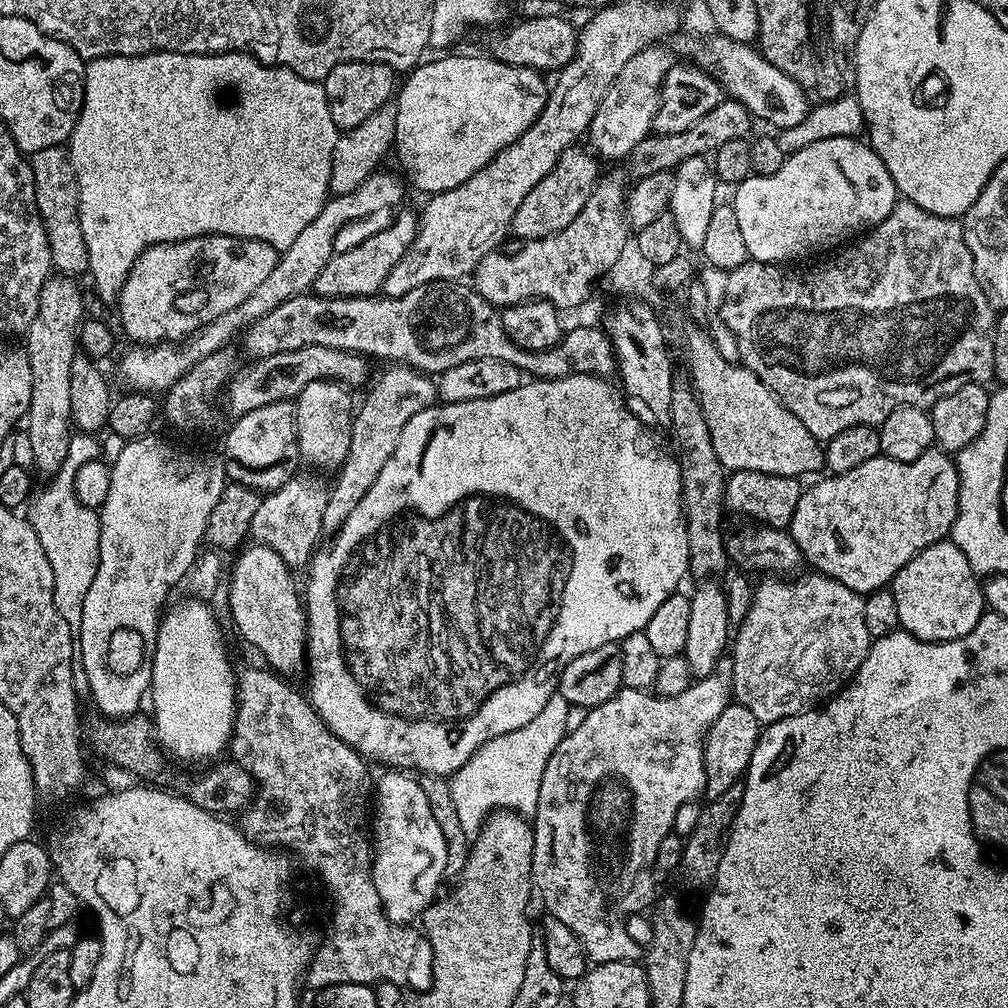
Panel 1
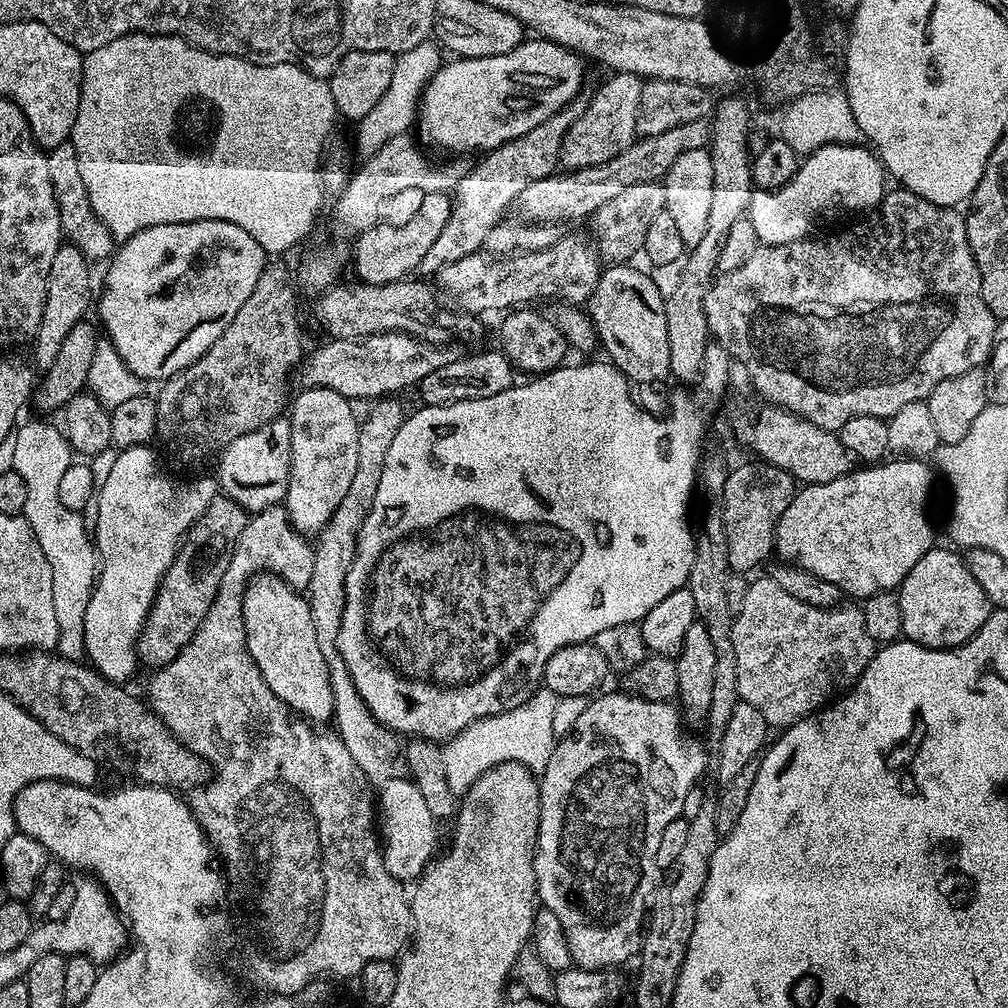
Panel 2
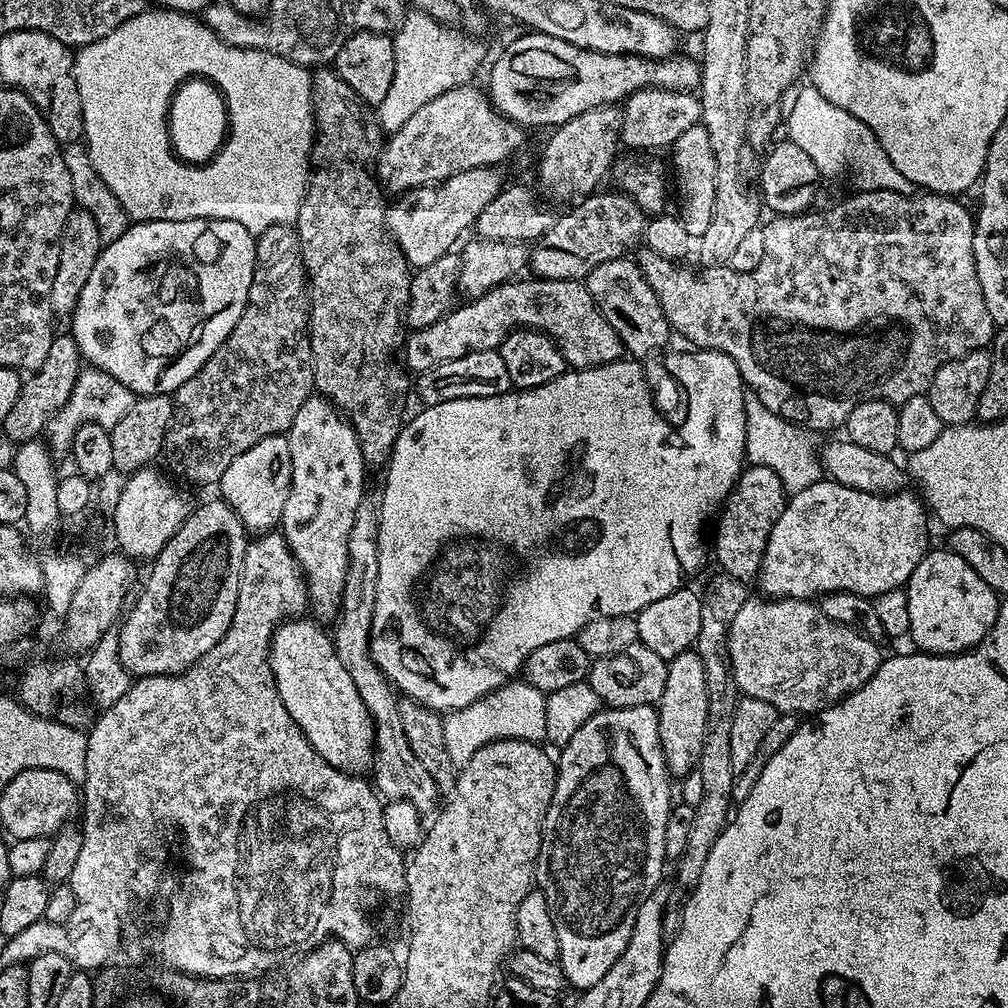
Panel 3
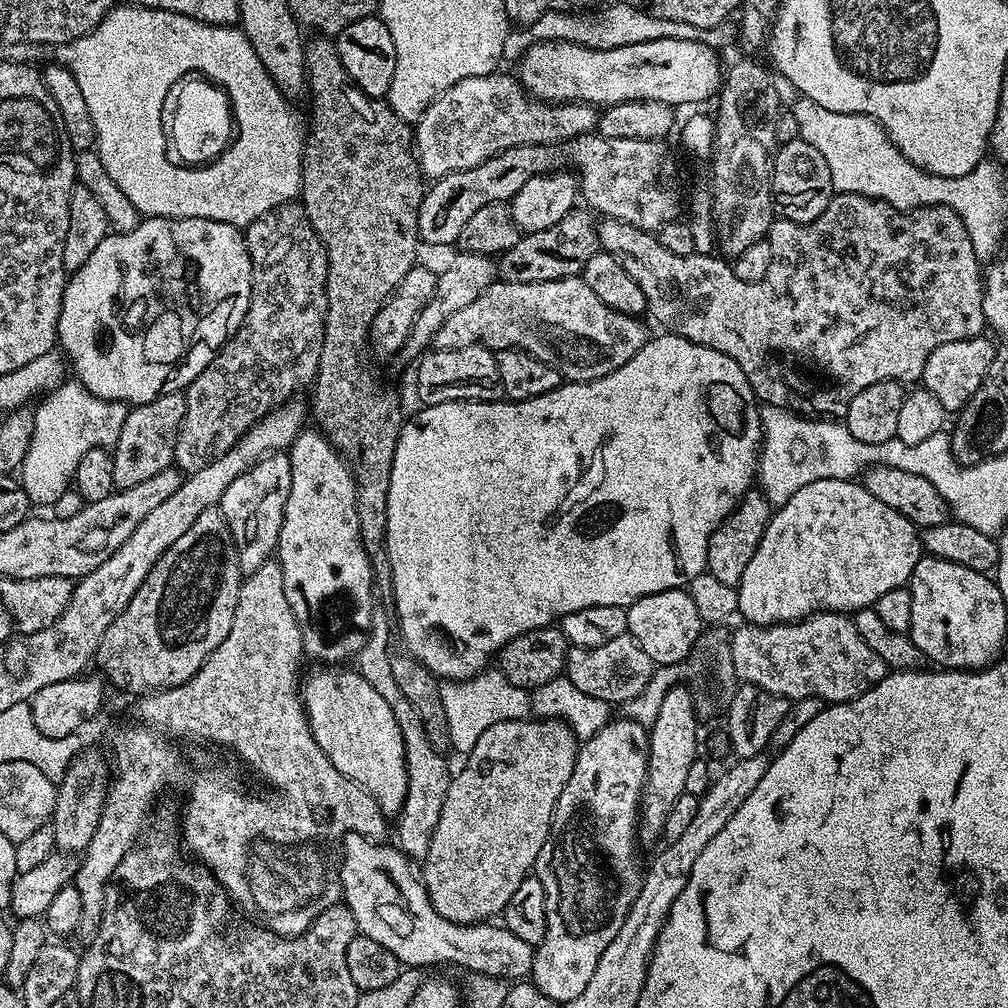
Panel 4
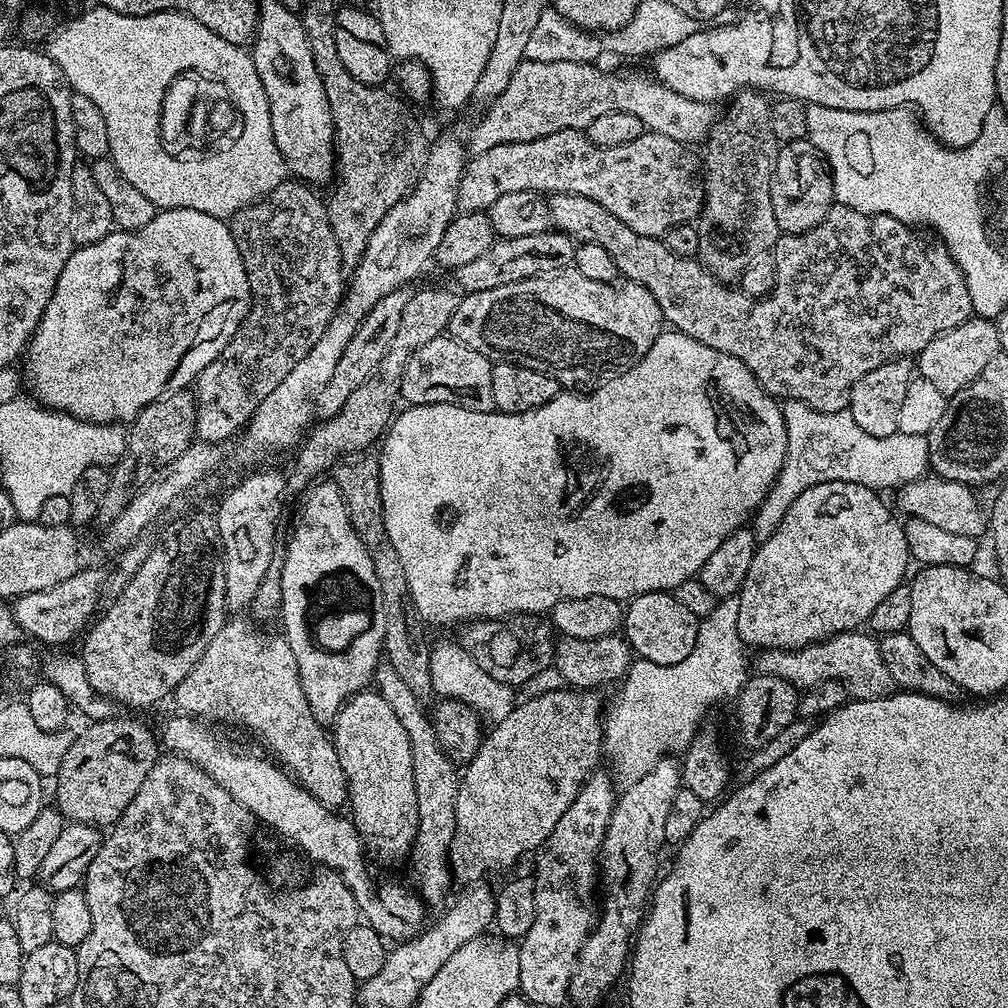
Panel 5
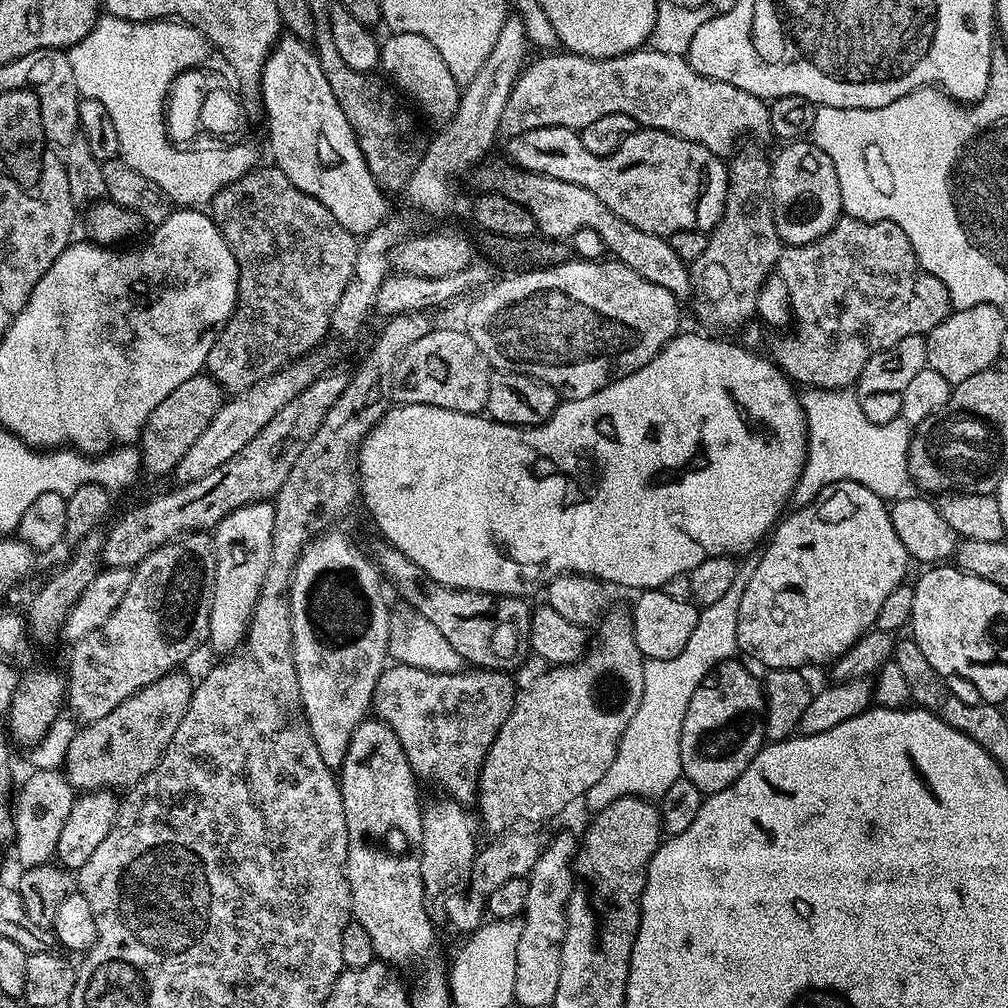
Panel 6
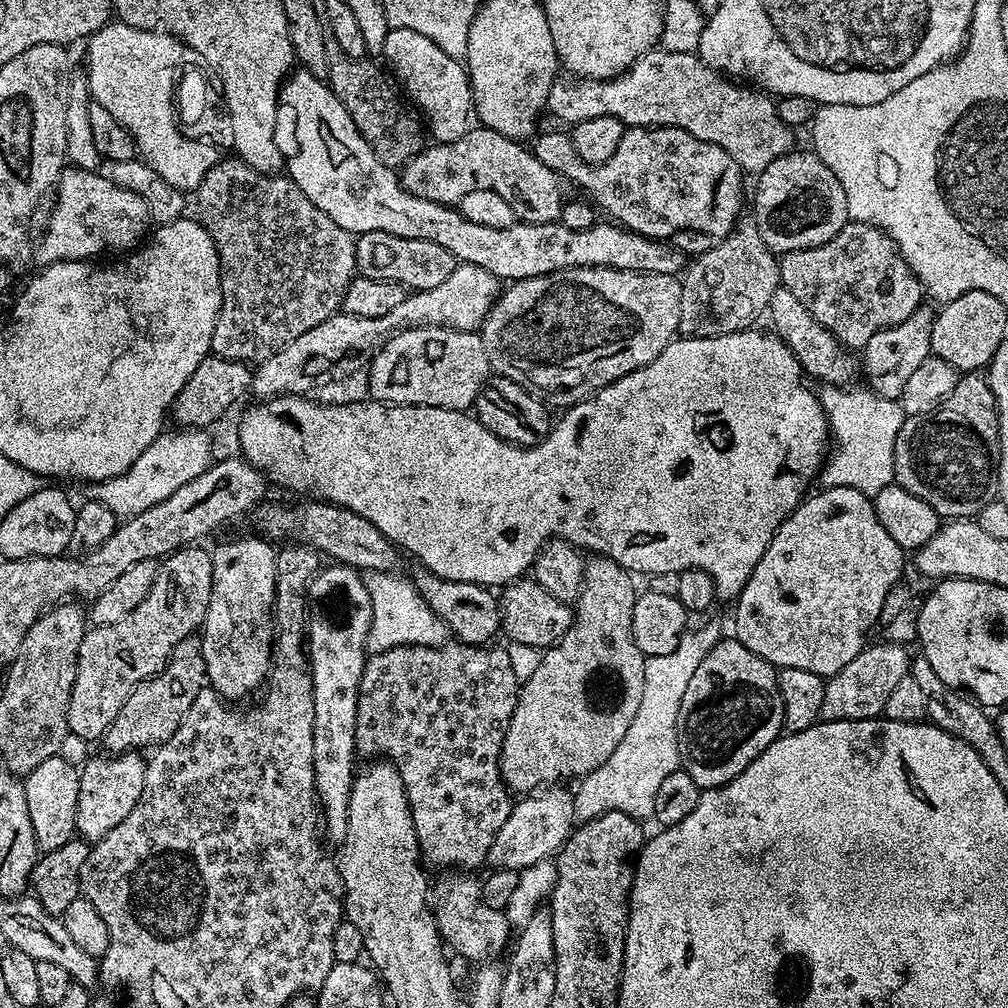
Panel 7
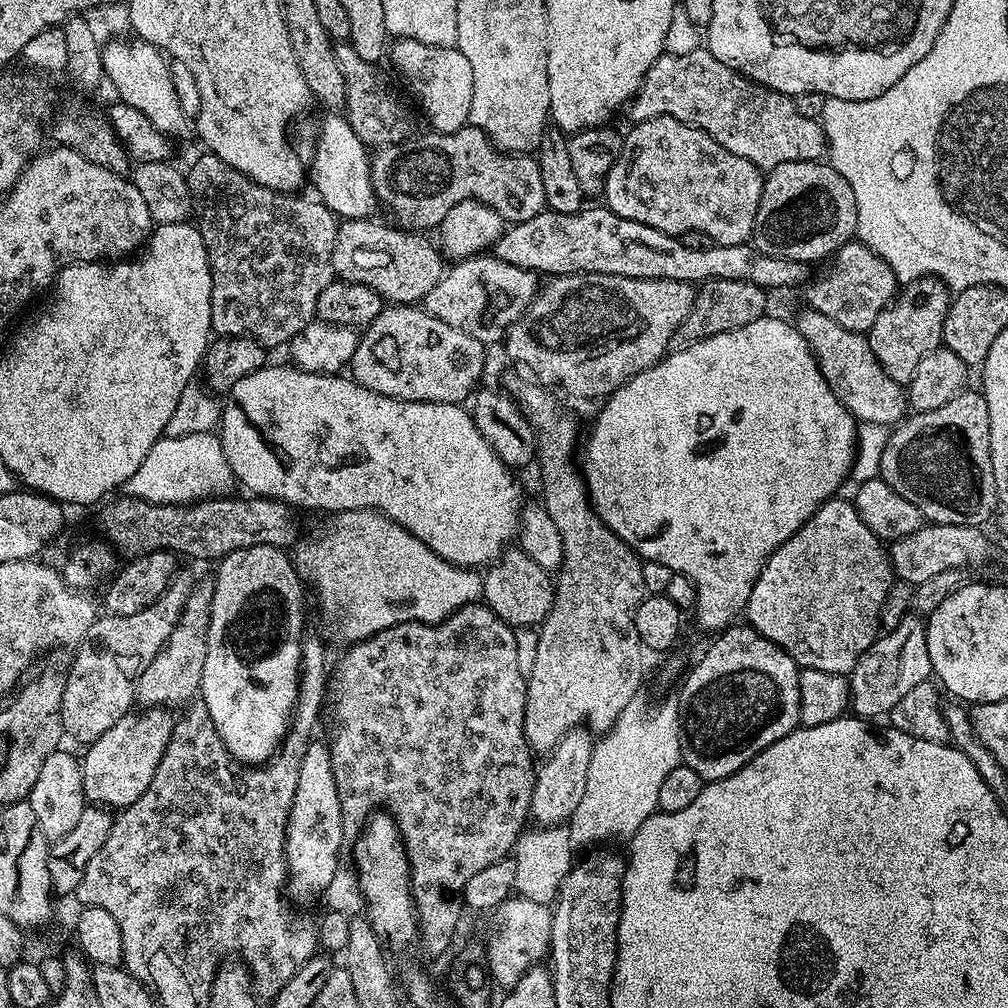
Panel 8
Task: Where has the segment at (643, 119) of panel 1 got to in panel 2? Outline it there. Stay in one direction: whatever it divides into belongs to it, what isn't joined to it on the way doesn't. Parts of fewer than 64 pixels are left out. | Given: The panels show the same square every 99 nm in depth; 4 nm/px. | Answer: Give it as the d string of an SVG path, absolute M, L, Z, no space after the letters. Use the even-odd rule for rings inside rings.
M618 72L609 77L601 86L600 93L585 103L584 113L574 122L574 126L566 130L560 151L560 163L565 169L589 168L610 162L614 154L622 154L622 150L629 148L637 139L638 102L642 98L641 77L629 72Z

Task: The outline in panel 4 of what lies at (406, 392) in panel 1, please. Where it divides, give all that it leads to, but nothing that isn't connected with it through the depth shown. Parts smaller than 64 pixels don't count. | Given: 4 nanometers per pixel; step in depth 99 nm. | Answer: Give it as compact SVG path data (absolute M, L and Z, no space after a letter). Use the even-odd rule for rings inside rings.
M373 631L368 640L362 646L358 657L358 671L386 702L390 702L390 710L394 710L394 718L402 732L402 742L404 743L404 757L406 758L405 772L408 775L408 785L405 790L404 805L400 807L398 819L394 824L395 843L401 852L409 858L422 858L430 844L430 838L434 834L434 826L438 824L438 818L442 814L442 802L446 798L446 790L450 779L448 764L445 757L437 752L434 746L426 738L422 730L422 722L418 722L418 714L414 714L414 706L398 690L398 682L394 682L394 674L390 670L390 662L393 653L388 652L388 636L384 632Z

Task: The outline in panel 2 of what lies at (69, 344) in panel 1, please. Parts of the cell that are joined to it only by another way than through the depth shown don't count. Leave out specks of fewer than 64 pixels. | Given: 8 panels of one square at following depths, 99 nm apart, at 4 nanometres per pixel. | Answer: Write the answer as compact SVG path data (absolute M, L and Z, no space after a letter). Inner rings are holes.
M61 243L58 254L54 254L54 262L50 262L50 274L46 282L46 306L42 310L42 322L36 331L36 339L31 341L30 349L36 355L37 369L49 368L58 358L58 350L66 339L66 334L74 330L78 321L89 315L88 303L93 303L92 272L90 261L78 250L75 244Z

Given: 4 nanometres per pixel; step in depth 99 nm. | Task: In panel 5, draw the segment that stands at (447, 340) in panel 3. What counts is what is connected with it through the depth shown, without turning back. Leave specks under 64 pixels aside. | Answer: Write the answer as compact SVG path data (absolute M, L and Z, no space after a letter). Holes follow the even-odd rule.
M565 270L551 276L535 276L526 278L522 282L510 282L510 286L497 286L494 290L482 290L461 295L446 332L452 339L470 346L470 350L478 350L478 354L482 354L487 360L530 366L530 370L542 370L542 374L550 374L550 378L557 380L561 389L564 390L588 390L600 387L610 378L618 378L618 374L626 374L626 370L630 370L635 364L642 362L646 350L650 350L650 346L654 346L654 342L661 332L665 331L665 328L666 321L654 294L650 294L650 290L646 290L642 285L631 282L613 282L611 284L594 282L591 278L582 278L582 274L578 271Z

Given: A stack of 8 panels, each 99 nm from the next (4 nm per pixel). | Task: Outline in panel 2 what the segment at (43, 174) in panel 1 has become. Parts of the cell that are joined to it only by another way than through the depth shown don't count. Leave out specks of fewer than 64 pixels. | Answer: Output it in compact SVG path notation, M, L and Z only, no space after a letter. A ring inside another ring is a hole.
M69 142L60 144L47 153L50 166L50 182L54 186L54 198L58 202L60 230L67 243L75 244L78 250L90 262L107 261L114 252L114 237L110 230L94 214L94 206L90 206L90 194L86 190L86 182L82 182L82 174L78 170L78 154L74 154L74 146Z

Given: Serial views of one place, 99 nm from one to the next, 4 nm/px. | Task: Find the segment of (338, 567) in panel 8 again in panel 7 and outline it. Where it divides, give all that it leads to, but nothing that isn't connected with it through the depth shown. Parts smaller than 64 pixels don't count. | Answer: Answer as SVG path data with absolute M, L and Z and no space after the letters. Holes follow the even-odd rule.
M373 572L367 577L372 599L372 626L368 630L366 647L369 653L397 648L403 644L417 644L438 648L449 635L448 625L430 610L430 606L420 597L415 583L404 576L387 572Z

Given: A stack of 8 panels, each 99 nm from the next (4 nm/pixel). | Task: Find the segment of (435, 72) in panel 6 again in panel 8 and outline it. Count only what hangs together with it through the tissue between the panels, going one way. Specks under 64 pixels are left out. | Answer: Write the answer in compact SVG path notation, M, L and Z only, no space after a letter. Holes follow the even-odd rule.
M397 39L390 48L390 60L400 71L406 87L412 91L414 99L420 103L424 116L428 119L427 127L433 132L457 132L459 128L465 127L470 118L470 102L474 99L474 74L470 71L470 61L466 54L462 54L454 46L443 48L442 46L430 46L426 42L417 40Z

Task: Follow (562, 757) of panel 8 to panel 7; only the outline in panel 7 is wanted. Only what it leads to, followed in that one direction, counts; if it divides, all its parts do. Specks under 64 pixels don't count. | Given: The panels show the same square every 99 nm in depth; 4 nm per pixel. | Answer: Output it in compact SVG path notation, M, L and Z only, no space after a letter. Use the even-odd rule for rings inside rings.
M567 787L541 788L535 794L525 795L513 803L510 818L506 818L502 830L498 830L494 838L494 846L490 846L488 851L487 863L492 864L493 869L509 868L519 872L521 868L532 866L540 860L547 860L553 854L559 853L560 847L572 835L574 825L577 823L573 793L567 792L564 788Z

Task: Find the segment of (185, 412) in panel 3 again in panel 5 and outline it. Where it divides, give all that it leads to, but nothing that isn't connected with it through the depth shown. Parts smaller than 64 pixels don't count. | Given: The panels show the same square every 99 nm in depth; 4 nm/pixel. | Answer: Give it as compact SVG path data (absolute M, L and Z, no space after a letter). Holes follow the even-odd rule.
M285 178L269 196L264 196L261 200L255 200L253 204L240 208L230 217L232 237L242 254L242 262L246 266L246 278L250 282L252 302L249 304L248 313L244 315L244 321L238 326L234 338L230 338L230 342L224 347L222 354L218 354L218 358L214 358L214 362L210 362L210 366L201 370L194 381L196 434L205 444L223 445L224 440L234 435L236 431L237 435L247 425L248 419L254 414L254 410L258 410L262 398L266 398L266 394L270 394L270 390L274 390L274 386L278 386L278 382L282 382L282 378L286 378L286 374L290 374L290 370L294 370L294 366L298 366L298 362L302 362L302 358L306 358L306 354L310 354L310 346L314 346L314 342L318 342L322 338L330 318L336 312L336 307L342 302L342 297L346 291L346 269L340 262L338 238L334 238L334 230L328 221L328 209L325 201L319 200L311 191L315 192L307 183L296 178Z

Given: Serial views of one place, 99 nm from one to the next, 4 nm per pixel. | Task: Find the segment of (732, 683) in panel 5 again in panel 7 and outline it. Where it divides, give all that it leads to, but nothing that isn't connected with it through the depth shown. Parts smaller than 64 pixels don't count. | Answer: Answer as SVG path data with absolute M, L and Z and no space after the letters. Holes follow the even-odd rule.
M716 624L694 628L685 630L678 646L670 650L670 654L645 659L642 702L638 705L638 714L634 714L634 722L630 722L630 730L626 730L622 742L618 742L614 754L610 754L598 770L579 781L580 789L574 792L577 821L593 820L607 812L621 812L637 818L652 816L654 797L658 795L663 780L681 767L678 729L682 694L686 694L686 686L690 686L690 678L694 678L694 670L698 670L702 658L706 658L706 654L710 654L722 638Z

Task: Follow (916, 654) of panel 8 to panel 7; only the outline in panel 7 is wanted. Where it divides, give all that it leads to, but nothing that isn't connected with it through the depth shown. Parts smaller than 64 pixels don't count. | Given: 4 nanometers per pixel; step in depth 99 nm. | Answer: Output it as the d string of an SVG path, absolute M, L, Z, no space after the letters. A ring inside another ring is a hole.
M883 641L882 644L867 645L853 661L848 662L838 674L827 679L824 688L822 710L823 721L860 721L877 719L884 711L890 692L911 669L911 657L901 644Z

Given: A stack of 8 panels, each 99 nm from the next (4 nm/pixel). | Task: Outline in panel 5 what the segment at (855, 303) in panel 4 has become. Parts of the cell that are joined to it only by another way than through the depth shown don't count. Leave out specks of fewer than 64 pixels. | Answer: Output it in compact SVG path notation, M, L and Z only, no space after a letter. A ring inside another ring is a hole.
M552 194L547 197L547 201L548 218L555 231L566 232L577 241L602 246L605 250L610 250L610 258L614 258L617 273L625 281L640 284L646 290L650 290L650 294L654 294L654 298L662 310L665 321L675 331L702 342L702 346L710 346L714 350L722 350L722 354L730 354L730 358L738 358L738 362L742 362L742 366L746 366L746 370L750 370L750 374L754 374L758 383L781 402L786 400L806 402L806 406L819 412L845 411L850 402L850 394L854 390L854 382L858 382L858 378L870 374L870 370L878 370L878 366L882 366L887 360L915 357L938 334L942 334L946 330L954 330L954 326L962 326L962 322L973 319L974 316L970 302L970 290L966 286L966 278L960 273L959 266L951 262L945 262L944 265L935 264L931 254L924 249L923 242L912 233L915 232L913 225L904 224L893 216L871 216L870 214L862 214L845 204L833 203L826 218L822 218L822 222L818 222L818 226L805 232L790 232L778 237L774 249L776 285L772 287L772 291L767 296L757 298L748 296L735 287L717 280L700 263L699 259L678 258L678 254L666 250L663 239L643 236L630 230L630 226L626 226L626 222L614 218L614 214L610 214L610 210L606 210L606 206L598 206L598 202L594 202L590 198L582 198L578 194Z

